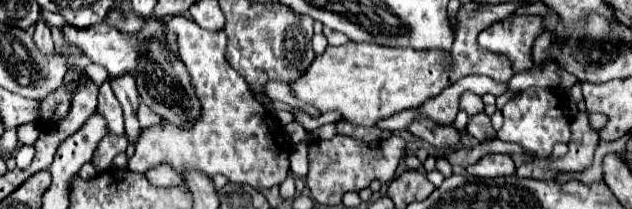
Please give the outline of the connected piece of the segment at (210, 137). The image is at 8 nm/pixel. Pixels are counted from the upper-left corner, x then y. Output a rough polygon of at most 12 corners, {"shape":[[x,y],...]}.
{"shape":[[167,22],[201,112],[141,130],[159,164],[253,188],[289,174],[285,132],[225,58],[225,30]]}

